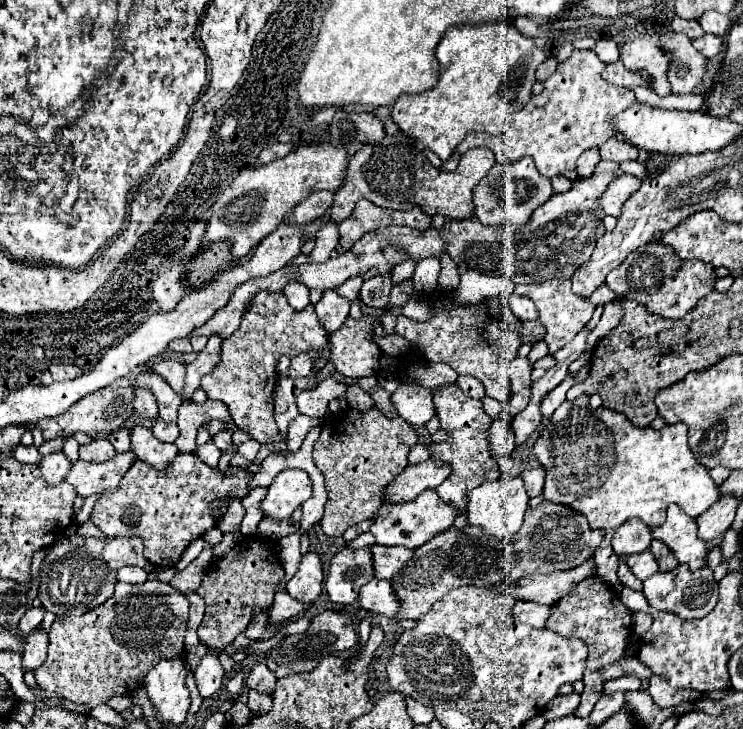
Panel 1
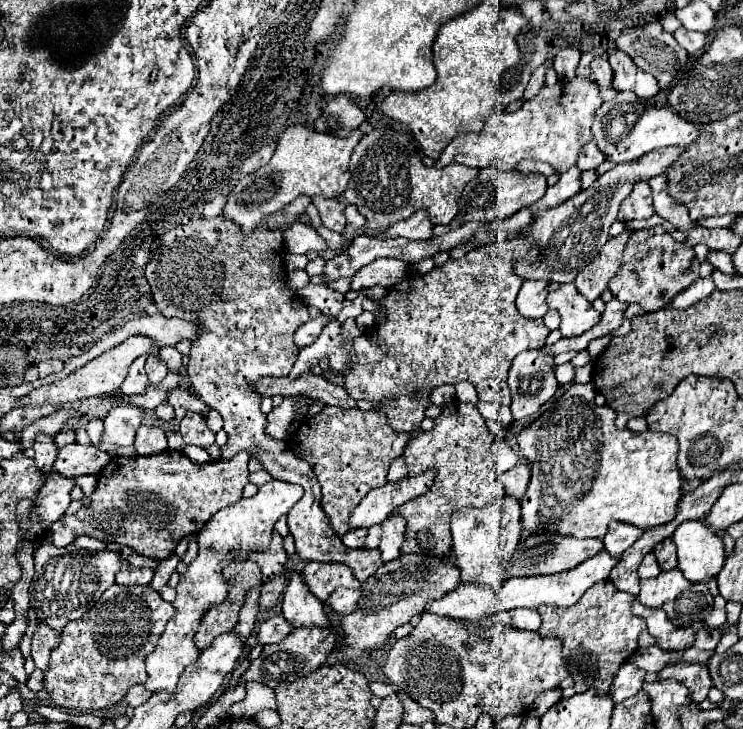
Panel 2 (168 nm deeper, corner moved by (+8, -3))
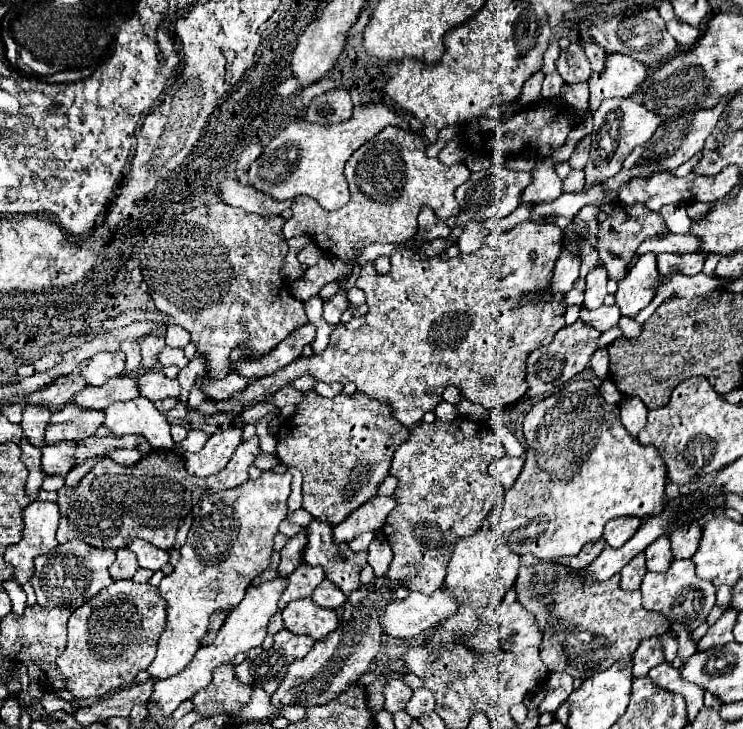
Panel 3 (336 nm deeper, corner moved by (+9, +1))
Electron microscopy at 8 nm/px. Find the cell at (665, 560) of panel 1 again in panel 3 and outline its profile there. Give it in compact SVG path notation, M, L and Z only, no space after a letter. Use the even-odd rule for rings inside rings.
M692 523L690 527L678 527L668 535L672 555L674 559L690 559L694 551L698 549L698 535L700 535L700 525Z

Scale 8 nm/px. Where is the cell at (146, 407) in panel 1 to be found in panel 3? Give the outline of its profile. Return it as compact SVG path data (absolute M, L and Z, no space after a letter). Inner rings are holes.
M122 343L120 347L126 353L126 373L134 373L140 369L140 345L138 343Z

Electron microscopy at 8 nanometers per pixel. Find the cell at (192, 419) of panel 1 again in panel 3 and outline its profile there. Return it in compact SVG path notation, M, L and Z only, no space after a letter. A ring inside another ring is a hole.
M146 371L138 377L140 393L150 401L160 401L164 397L180 397L178 379L168 379L162 371Z

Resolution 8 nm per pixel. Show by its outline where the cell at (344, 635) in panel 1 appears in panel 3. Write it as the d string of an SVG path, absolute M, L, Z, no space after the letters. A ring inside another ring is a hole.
M282 629L274 635L274 645L262 651L250 665L250 675L254 685L262 687L266 693L274 693L282 679L286 677L288 665L304 659L314 647L314 639L306 635L294 635Z

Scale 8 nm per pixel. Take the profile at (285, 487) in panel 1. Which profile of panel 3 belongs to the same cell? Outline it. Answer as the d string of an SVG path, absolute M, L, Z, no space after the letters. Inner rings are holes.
M264 471L256 481L246 481L242 487L220 491L212 497L202 499L200 503L200 517L194 519L188 539L184 547L180 549L180 561L174 567L174 573L164 577L160 583L160 593L168 601L168 623L164 633L158 639L158 651L154 661L148 665L148 673L154 679L166 679L182 669L188 667L188 663L194 659L196 651L200 649L202 637L208 629L208 619L212 611L230 611L234 609L246 593L246 587L250 581L262 573L272 555L272 539L278 533L278 525L284 521L288 513L288 495L290 495L290 473L276 473L276 471Z

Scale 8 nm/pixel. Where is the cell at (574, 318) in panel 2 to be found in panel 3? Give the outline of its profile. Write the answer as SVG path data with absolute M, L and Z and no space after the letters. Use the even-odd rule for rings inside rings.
M586 305L580 307L580 321L584 321L586 325L592 325L598 331L608 331L610 327L614 327L620 319L620 311L618 305L612 307L598 307L598 309L588 309Z

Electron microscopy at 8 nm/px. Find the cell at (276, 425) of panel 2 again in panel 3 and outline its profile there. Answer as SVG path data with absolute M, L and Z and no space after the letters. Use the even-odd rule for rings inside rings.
M254 435L252 439L248 441L242 441L232 459L228 461L228 465L216 473L216 475L210 475L210 477L196 477L196 475L190 475L186 471L186 465L184 465L184 457L178 455L178 451L170 451L170 449L156 449L148 455L144 455L138 463L130 465L130 467L124 467L124 465L118 465L114 463L110 457L104 457L80 483L78 487L70 489L70 487L62 487L58 491L58 507L60 507L60 527L58 527L58 533L56 533L56 539L58 543L66 543L66 541L72 541L72 539L80 539L88 545L94 545L94 547L106 547L106 549L120 549L120 547L126 547L132 539L144 539L148 543L152 543L154 547L158 549L172 549L174 545L174 537L176 537L176 531L178 531L178 523L184 521L184 517L192 511L194 503L192 503L192 493L196 489L204 489L206 495L202 497L208 497L208 495L214 495L214 493L220 493L220 491L226 491L226 489L234 489L234 487L240 487L242 483L246 483L248 479L248 469L250 465L254 463L254 459L260 455L260 439L258 435Z

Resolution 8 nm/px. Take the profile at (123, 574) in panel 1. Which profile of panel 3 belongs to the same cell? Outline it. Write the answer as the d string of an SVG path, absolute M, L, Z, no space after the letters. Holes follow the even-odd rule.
M118 549L116 551L116 561L110 565L110 575L114 581L118 579L132 579L134 573L138 571L138 561L136 555L130 549Z

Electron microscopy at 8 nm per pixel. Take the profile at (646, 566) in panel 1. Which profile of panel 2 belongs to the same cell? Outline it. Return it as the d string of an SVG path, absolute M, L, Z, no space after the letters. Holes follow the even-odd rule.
M647 553L641 567L639 567L639 577L641 579L647 579L647 577L657 577L661 573L661 567L655 559L655 553Z

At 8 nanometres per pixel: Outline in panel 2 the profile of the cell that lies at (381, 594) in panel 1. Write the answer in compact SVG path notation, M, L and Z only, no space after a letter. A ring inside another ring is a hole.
M339 587L339 589L335 589L331 593L331 597L327 599L327 605L339 615L347 615L347 613L355 611L355 605L357 605L359 597L361 597L359 589L343 589L343 587Z

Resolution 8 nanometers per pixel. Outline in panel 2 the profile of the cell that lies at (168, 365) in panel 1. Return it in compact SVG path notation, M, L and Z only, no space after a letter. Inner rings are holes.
M149 355L147 357L147 365L145 365L145 369L147 369L147 377L149 377L149 381L151 383L161 383L163 381L163 377L169 373L167 371L167 365L163 363L163 359L159 357L159 355Z

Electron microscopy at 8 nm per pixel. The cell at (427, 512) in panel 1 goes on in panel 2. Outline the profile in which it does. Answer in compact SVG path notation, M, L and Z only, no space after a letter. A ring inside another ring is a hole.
M389 517L387 521L383 521L383 537L379 543L383 563L399 557L399 547L403 543L403 535L405 535L405 519Z

